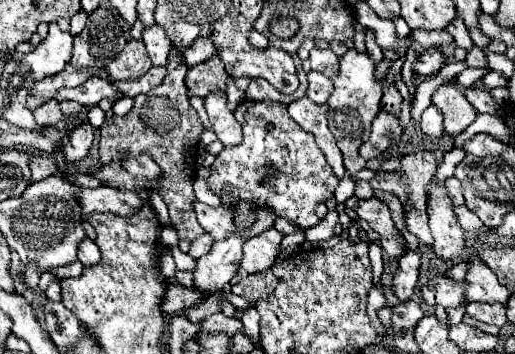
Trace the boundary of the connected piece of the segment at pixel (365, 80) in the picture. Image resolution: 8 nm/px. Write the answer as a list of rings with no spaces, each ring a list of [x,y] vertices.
[[[355,49],[347,51],[341,57],[341,69],[339,69],[337,77],[333,79],[333,85],[335,85],[335,91],[331,93],[331,97],[327,101],[329,129],[337,137],[337,145],[343,153],[343,159],[345,159],[343,163],[345,163],[349,177],[357,183],[357,173],[365,167],[365,159],[361,159],[357,149],[365,139],[369,139],[371,121],[379,113],[379,101],[383,95],[383,87],[375,79],[375,61],[369,57],[369,53],[359,53]]]

